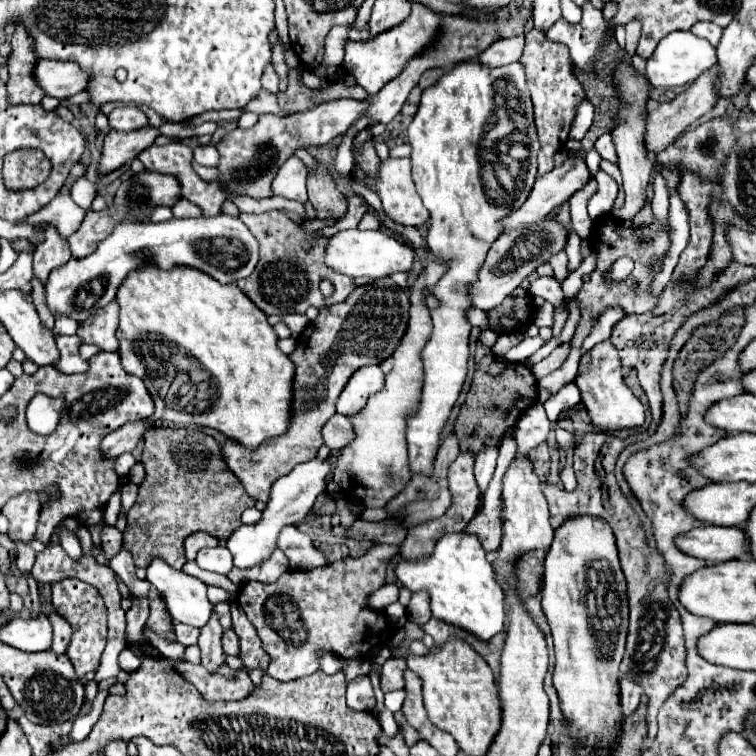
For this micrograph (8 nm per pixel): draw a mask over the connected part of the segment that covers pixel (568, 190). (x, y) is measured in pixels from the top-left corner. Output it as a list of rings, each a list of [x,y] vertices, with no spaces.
[[[568,156],[568,158],[564,160],[564,164],[556,166],[552,172],[536,178],[536,184],[534,184],[528,200],[522,204],[522,208],[514,210],[514,212],[504,220],[504,230],[512,230],[512,228],[516,228],[516,226],[520,226],[520,224],[534,224],[534,222],[546,218],[554,208],[558,208],[560,204],[568,202],[578,190],[582,190],[582,188],[588,184],[590,178],[592,178],[592,176],[590,176],[590,170],[588,170],[584,158]]]

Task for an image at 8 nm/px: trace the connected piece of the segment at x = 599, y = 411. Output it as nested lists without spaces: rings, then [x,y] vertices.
[[[610,340],[596,344],[590,352],[586,352],[580,360],[576,384],[582,392],[582,402],[588,408],[590,422],[600,428],[600,432],[614,432],[614,430],[628,430],[638,428],[644,424],[644,406],[640,400],[626,388],[622,378],[622,364],[618,358],[618,350],[612,346]]]

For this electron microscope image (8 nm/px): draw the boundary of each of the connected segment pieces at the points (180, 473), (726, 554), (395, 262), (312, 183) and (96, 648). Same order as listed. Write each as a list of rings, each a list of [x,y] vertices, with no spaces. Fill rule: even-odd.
[[[152,426],[144,434],[144,454],[142,464],[146,468],[146,480],[140,484],[138,498],[128,512],[128,526],[124,534],[124,546],[132,552],[134,564],[146,568],[150,558],[162,558],[166,564],[182,570],[186,556],[184,556],[184,540],[190,534],[206,532],[214,538],[228,540],[230,534],[242,524],[240,516],[246,508],[254,506],[256,500],[242,490],[242,484],[226,466],[220,444],[202,430],[196,428],[158,428]]]
[[[702,526],[676,538],[676,544],[688,556],[700,558],[708,564],[740,560],[750,554],[746,532],[742,528]]]
[[[342,230],[334,234],[326,248],[326,264],[350,278],[368,276],[368,278],[384,278],[394,272],[410,272],[414,266],[414,250],[406,242],[396,240],[394,236],[380,230]]]
[[[318,166],[318,170],[310,172],[308,176],[308,200],[312,202],[316,218],[320,220],[332,218],[334,222],[338,222],[348,212],[346,196],[336,190],[334,180],[322,166]]]
[[[66,578],[58,584],[51,584],[51,592],[54,606],[70,622],[70,626],[74,630],[74,636],[72,636],[72,642],[70,642],[66,654],[72,660],[78,676],[84,678],[88,672],[98,670],[98,662],[100,662],[100,656],[102,656],[104,646],[106,646],[106,608],[104,608],[104,602],[102,602],[98,590],[94,590],[94,586],[88,586],[86,582],[80,582],[74,578]]]

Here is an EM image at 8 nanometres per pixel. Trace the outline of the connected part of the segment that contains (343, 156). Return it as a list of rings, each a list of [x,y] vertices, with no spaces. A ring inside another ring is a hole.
[[[362,116],[343,135],[342,144],[340,144],[340,148],[336,152],[336,158],[334,158],[334,168],[336,168],[338,174],[350,174],[352,172],[354,158],[352,158],[350,146],[352,146],[355,135],[368,125],[368,119]]]

